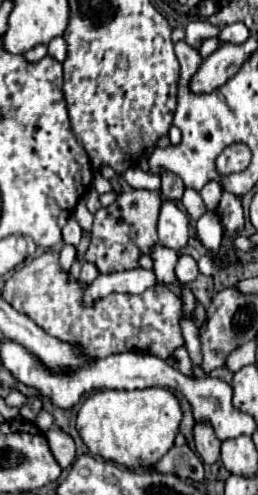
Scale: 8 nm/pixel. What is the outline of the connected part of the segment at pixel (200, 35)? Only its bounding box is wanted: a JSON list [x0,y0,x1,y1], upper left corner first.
[186,22,220,48]

